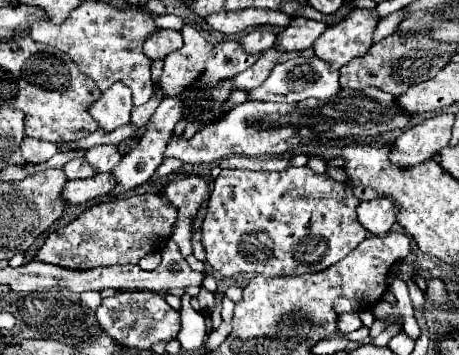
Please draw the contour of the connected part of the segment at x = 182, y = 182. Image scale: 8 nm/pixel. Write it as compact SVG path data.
M176 174L170 176L172 180L164 186L162 194L178 208L178 220L172 230L172 240L178 244L182 256L192 254L192 232L194 232L194 218L198 216L200 208L208 200L210 184L202 176L188 176Z

